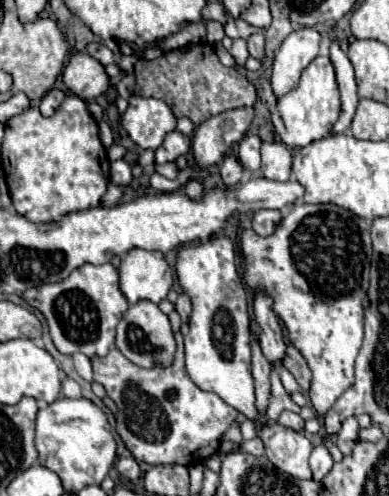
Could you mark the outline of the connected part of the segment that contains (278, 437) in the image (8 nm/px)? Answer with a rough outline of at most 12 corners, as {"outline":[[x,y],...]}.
{"outline":[[241,423],[243,440],[263,439],[265,455],[277,469],[311,479],[313,445],[301,431],[279,423],[258,431]]}

